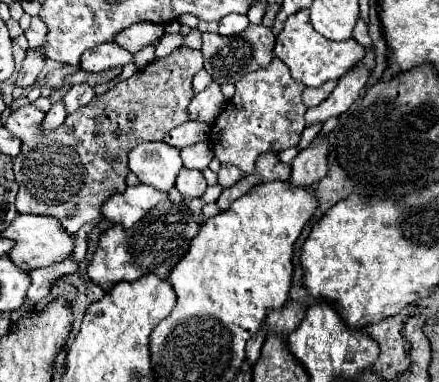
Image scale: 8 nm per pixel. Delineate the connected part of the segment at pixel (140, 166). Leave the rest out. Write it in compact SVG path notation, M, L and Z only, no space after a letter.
M144 142L128 154L128 168L140 182L168 192L182 168L180 152L166 142Z

